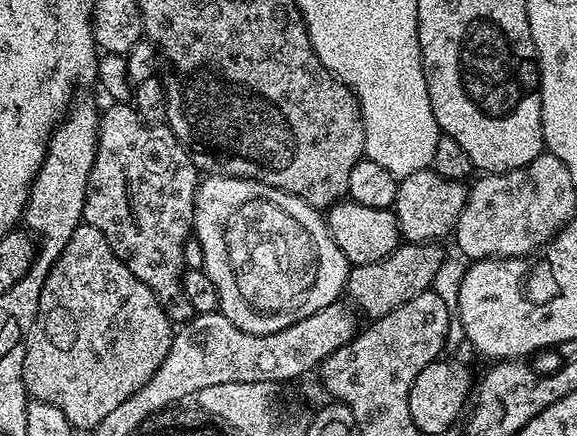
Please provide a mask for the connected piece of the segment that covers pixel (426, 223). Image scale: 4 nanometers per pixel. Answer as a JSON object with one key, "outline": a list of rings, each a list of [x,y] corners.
{"outline":[[[433,169],[401,176],[392,208],[398,219],[398,234],[408,243],[438,243],[458,224],[466,204],[468,187],[461,179],[440,177]]]}

